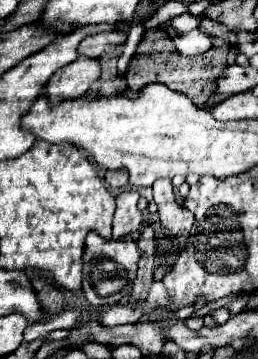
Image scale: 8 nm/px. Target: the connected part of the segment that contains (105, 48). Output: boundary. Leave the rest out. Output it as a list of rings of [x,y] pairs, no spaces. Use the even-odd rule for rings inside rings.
[[[106,31],[106,33],[88,35],[78,45],[78,53],[84,57],[102,57],[112,53],[124,41],[126,41],[126,35],[122,31]]]

